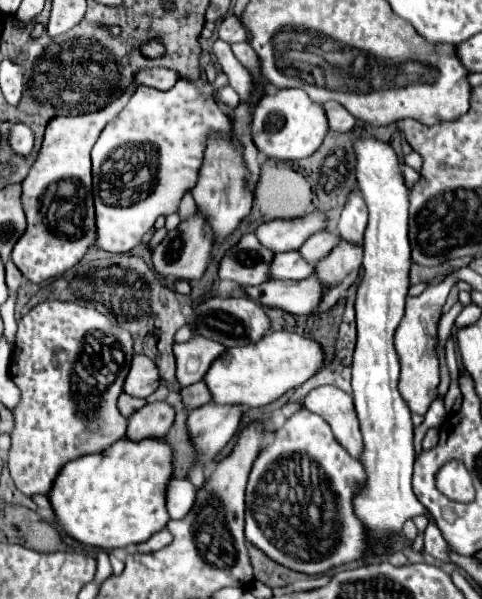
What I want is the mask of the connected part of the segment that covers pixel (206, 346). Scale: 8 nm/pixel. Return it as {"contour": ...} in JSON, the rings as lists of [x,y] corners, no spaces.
{"contour":[[[196,336],[188,342],[174,346],[176,356],[176,378],[182,386],[190,386],[204,378],[210,364],[226,352],[226,346],[210,338]]]}

